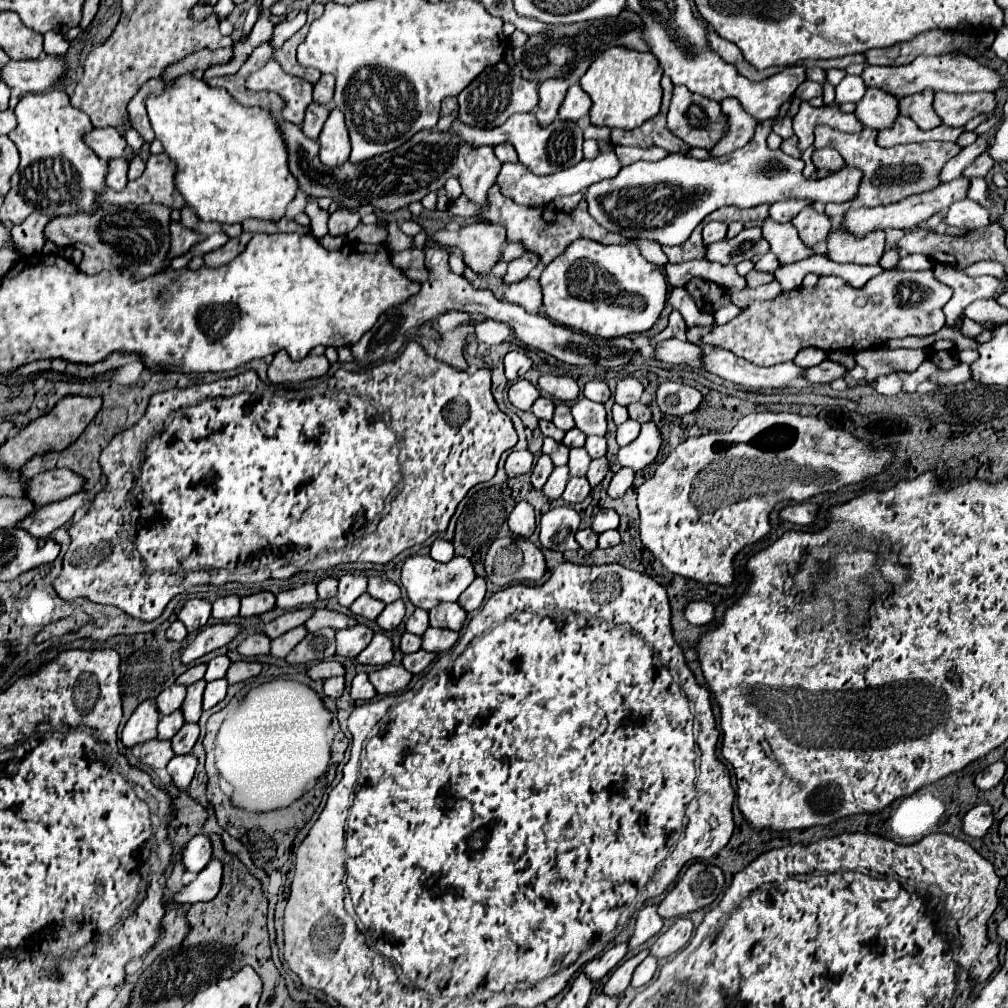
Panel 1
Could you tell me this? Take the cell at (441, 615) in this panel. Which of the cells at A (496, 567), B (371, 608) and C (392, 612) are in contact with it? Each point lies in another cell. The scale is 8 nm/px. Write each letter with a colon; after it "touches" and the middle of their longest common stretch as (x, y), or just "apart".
A: apart
B: apart
C: apart

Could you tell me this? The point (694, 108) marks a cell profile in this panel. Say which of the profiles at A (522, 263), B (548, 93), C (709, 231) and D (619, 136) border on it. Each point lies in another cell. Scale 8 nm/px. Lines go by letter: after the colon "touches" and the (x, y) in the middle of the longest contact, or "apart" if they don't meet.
A: apart
B: apart
C: apart
D: touches (667, 125)

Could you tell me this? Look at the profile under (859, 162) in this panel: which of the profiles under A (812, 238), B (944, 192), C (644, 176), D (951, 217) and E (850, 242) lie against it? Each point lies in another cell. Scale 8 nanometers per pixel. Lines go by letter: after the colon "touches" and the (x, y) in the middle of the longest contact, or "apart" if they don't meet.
A: apart
B: touches (902, 199)
C: touches (861, 177)
D: apart
E: apart

